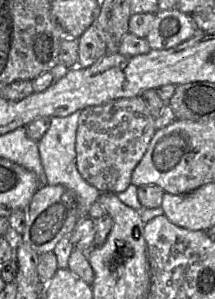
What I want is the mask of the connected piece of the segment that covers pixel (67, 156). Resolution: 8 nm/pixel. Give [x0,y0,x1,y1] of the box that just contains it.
[38,111,101,218]

